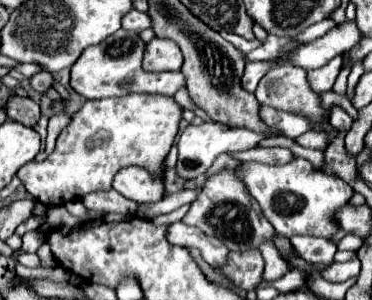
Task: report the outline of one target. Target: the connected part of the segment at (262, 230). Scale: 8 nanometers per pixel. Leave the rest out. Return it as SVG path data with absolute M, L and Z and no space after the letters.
M224 169L222 173L206 179L204 191L190 205L190 211L186 213L182 223L194 225L206 235L218 237L230 251L258 249L262 243L274 243L276 235L274 227L270 227L270 221L262 215L262 209L258 207L258 203L254 203L254 197L246 191L232 169Z

